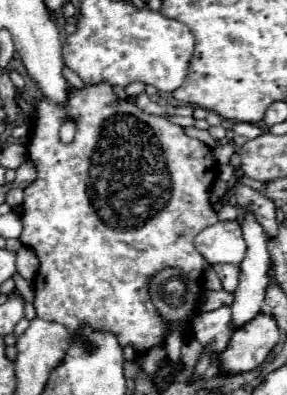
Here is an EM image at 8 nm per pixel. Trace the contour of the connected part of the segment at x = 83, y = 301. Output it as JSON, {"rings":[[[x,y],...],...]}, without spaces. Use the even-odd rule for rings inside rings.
{"rings":[[[101,81],[101,83],[95,83],[95,85],[85,85],[83,89],[71,87],[69,95],[67,95],[67,101],[63,105],[53,103],[47,97],[33,99],[33,105],[35,105],[35,119],[33,119],[33,131],[29,135],[27,151],[29,151],[29,159],[37,167],[37,179],[25,189],[25,199],[23,199],[23,205],[21,205],[23,233],[21,233],[19,239],[21,239],[21,243],[25,247],[31,247],[35,251],[35,255],[39,257],[39,263],[41,263],[39,265],[39,275],[43,279],[33,281],[33,285],[35,285],[35,301],[33,301],[33,305],[37,309],[37,317],[41,317],[45,321],[57,321],[57,323],[65,325],[71,335],[77,333],[79,325],[89,325],[89,327],[93,327],[97,331],[111,331],[111,333],[117,335],[117,339],[119,339],[119,343],[123,347],[133,345],[135,353],[141,355],[147,349],[163,343],[165,335],[167,335],[167,325],[165,325],[165,321],[161,319],[161,315],[157,313],[157,309],[151,303],[149,277],[159,273],[165,267],[179,267],[179,269],[183,269],[187,279],[201,281],[201,275],[203,275],[203,271],[207,267],[207,261],[193,247],[193,237],[201,229],[205,229],[205,227],[209,227],[209,225],[213,225],[217,221],[217,213],[213,211],[211,199],[209,199],[209,189],[211,189],[211,185],[215,181],[215,175],[217,175],[217,171],[215,171],[217,161],[215,161],[211,149],[205,143],[201,143],[199,139],[189,137],[183,127],[171,123],[167,117],[143,113],[137,105],[127,103],[125,99],[119,99],[115,95],[113,87],[107,81]],[[69,119],[75,121],[77,133],[75,133],[75,139],[71,143],[61,143],[59,127]]]}

